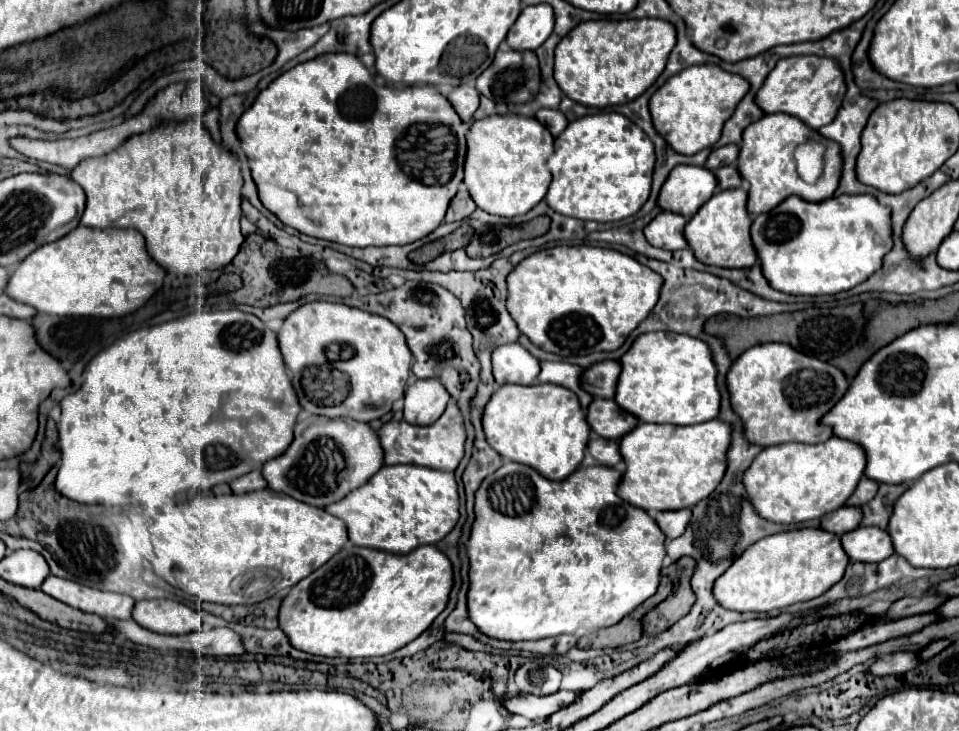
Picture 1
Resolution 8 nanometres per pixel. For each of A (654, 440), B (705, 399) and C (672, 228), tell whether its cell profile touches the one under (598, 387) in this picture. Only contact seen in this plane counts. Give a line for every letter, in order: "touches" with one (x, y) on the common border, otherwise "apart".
A: apart
B: touches (617, 378)
C: apart

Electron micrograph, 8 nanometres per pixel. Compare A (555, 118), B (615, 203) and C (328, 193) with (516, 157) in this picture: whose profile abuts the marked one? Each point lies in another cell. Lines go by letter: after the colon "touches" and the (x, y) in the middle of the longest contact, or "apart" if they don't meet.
A: touches (544, 127)
B: touches (549, 169)
C: touches (466, 153)

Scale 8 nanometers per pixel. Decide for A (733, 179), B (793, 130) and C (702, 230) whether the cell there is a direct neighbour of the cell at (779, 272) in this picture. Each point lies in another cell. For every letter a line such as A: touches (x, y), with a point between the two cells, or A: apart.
A: apart
B: touches (790, 196)
C: touches (751, 240)

